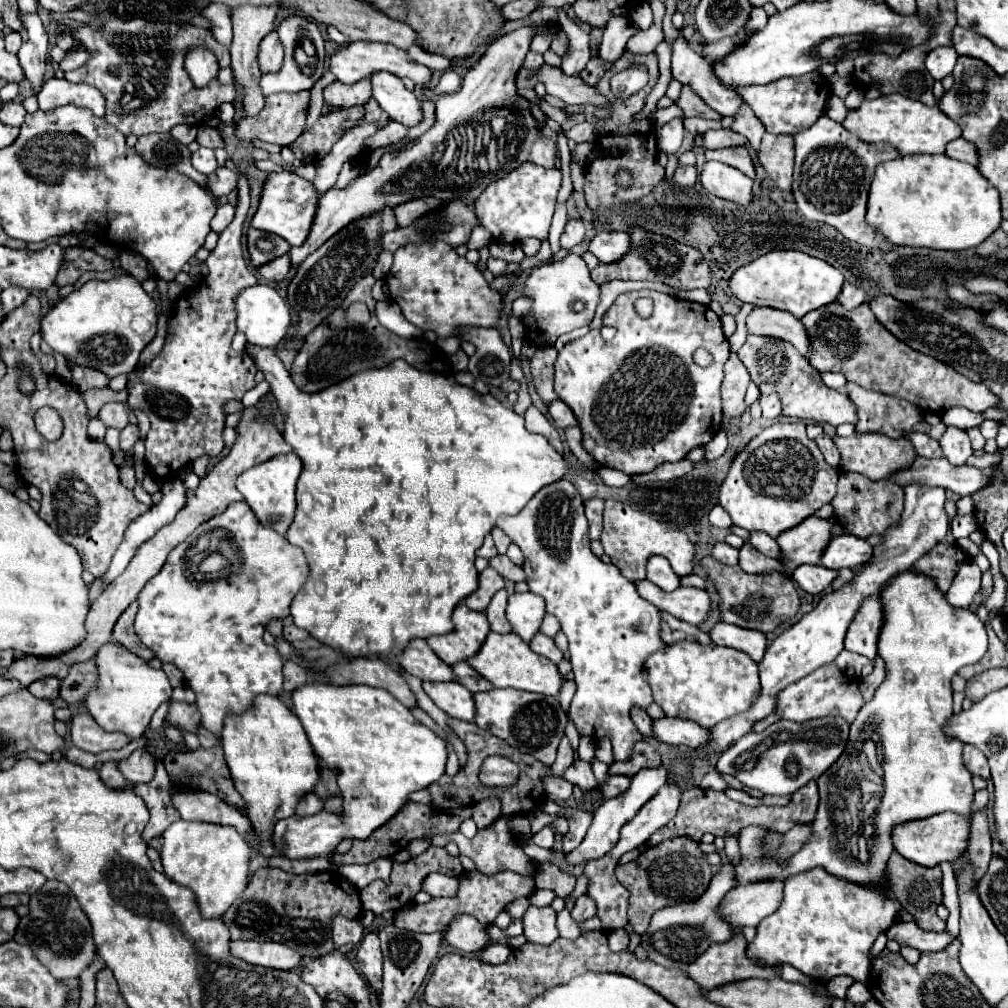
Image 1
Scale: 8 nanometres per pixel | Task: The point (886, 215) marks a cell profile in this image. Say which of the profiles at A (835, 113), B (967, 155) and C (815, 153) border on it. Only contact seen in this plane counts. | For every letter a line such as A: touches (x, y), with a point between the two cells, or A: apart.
A: apart
B: touches (960, 160)
C: touches (866, 203)

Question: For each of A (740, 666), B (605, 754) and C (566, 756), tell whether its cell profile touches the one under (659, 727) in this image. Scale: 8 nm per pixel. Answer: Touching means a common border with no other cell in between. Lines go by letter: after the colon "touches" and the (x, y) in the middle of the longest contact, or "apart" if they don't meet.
A: touches (689, 720)
B: apart
C: apart

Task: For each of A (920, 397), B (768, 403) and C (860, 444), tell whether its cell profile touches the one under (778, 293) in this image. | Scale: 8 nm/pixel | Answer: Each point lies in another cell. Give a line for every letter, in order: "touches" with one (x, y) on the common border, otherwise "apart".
A: touches (817, 308)
B: apart
C: apart

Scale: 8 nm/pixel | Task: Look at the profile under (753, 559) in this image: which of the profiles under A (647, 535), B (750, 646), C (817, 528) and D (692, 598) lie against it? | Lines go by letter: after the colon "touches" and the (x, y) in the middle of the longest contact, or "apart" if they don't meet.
A: apart
B: apart
C: touches (781, 565)
D: apart

